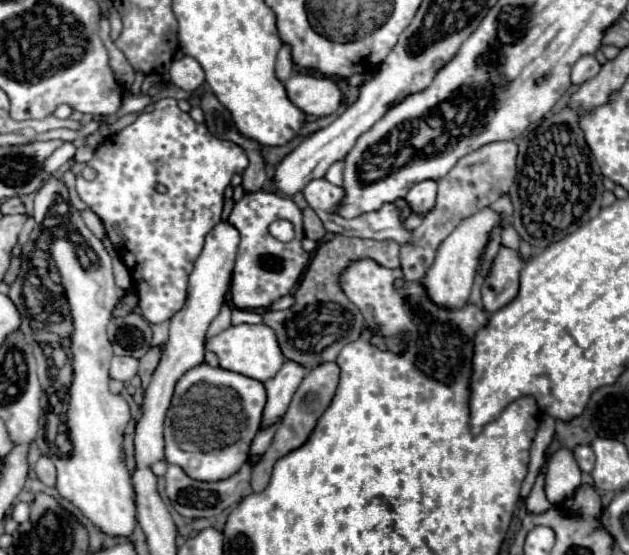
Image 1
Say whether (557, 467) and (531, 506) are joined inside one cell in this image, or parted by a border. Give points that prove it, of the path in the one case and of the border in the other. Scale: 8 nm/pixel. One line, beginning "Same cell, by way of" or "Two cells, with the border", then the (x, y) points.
Two cells, with the border (545, 468), (544, 490), (546, 498), (548, 498), (551, 505)

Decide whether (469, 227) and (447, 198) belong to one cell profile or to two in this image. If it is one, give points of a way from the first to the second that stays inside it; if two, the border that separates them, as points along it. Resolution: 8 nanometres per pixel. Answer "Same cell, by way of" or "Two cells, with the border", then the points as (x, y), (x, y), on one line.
Two cells, with the border (423, 279), (436, 259), (440, 244), (454, 231), (454, 228), (464, 218), (468, 218), (468, 216), (472, 216), (472, 214), (490, 207)

